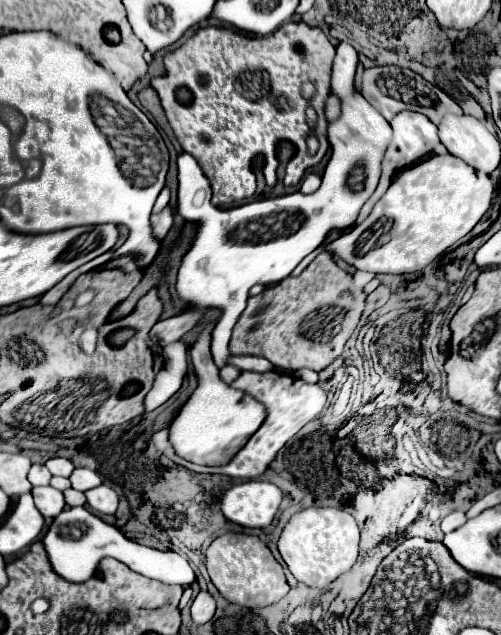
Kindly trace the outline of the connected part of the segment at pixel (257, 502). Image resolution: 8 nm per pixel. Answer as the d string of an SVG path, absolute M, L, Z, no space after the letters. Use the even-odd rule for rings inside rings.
M248 480L224 492L222 512L234 524L266 528L272 524L280 502L282 492L276 484L266 480Z

